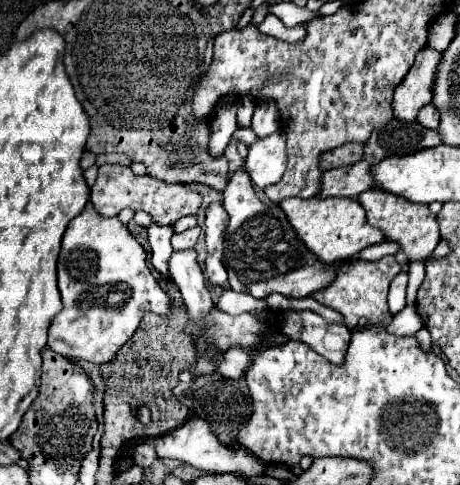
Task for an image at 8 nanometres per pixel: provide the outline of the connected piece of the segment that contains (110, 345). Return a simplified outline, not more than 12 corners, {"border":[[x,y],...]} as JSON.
{"border":[[91,202],[63,234],[49,348],[105,364],[171,314],[143,246]]}

